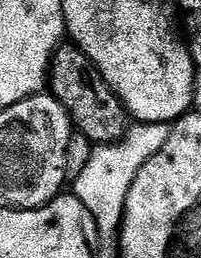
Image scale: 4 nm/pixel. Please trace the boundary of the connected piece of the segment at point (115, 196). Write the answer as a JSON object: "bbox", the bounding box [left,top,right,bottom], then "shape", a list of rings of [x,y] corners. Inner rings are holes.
{"bbox":[74,124,165,239],"shape":[[[132,124],[118,144],[100,144],[93,149],[90,164],[86,164],[86,168],[82,168],[74,180],[74,193],[78,200],[82,200],[82,204],[86,204],[90,216],[94,216],[101,239],[119,237],[130,184],[134,184],[134,176],[138,176],[142,164],[146,164],[146,160],[162,148],[165,137],[163,125]]]}

